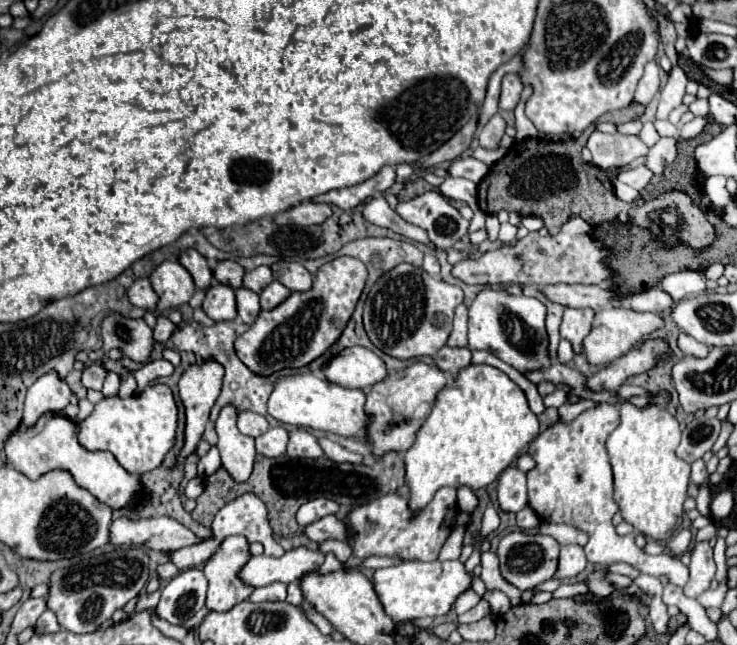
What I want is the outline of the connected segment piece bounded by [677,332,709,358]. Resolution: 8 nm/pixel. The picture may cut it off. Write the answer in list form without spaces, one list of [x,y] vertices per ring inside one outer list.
[[[679,334],[677,338],[677,346],[683,350],[683,354],[691,354],[691,356],[697,356],[697,358],[703,358],[707,352],[709,352],[709,346],[705,346],[703,342],[697,342],[695,338],[691,338],[689,334]]]

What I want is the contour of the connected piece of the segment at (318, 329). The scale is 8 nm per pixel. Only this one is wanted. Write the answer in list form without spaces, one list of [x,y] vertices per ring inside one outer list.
[[[337,258],[327,262],[315,274],[313,286],[307,292],[293,292],[285,302],[273,310],[263,310],[259,318],[243,332],[235,350],[245,366],[253,372],[269,376],[283,368],[301,368],[321,356],[333,342],[337,342],[345,324],[349,322],[355,304],[367,280],[365,264],[357,258]]]

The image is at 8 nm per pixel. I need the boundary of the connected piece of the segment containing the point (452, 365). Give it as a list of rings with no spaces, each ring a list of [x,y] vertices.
[[[443,346],[437,356],[435,364],[439,370],[443,370],[447,376],[455,376],[459,370],[471,364],[471,350],[469,348],[451,348]]]

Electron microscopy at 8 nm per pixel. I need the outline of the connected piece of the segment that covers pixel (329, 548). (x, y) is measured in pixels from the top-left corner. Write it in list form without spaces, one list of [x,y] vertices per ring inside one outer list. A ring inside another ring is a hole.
[[[325,540],[323,544],[319,544],[321,552],[333,552],[341,562],[345,562],[349,556],[351,556],[351,546],[347,542],[341,542],[341,540]]]

